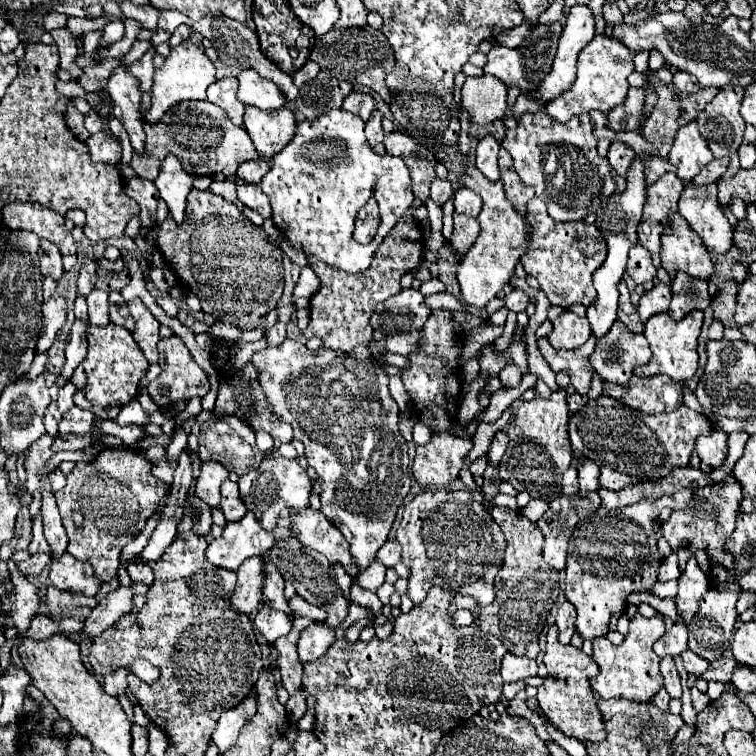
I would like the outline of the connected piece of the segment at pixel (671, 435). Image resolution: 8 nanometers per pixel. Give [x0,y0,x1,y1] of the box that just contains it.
[570,394,714,490]

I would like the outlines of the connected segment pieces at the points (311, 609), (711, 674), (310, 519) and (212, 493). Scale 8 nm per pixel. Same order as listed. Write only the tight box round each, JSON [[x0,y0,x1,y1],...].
[[290,596,326,620],[698,656,736,682],[292,508,356,576],[196,460,228,506]]

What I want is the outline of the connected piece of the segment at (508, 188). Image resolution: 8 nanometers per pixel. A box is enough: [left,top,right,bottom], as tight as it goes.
[500,148,534,214]

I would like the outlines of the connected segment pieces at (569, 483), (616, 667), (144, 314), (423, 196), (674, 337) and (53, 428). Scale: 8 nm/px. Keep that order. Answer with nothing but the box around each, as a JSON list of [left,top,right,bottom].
[[562,466,578,496],[590,612,666,702],[128,300,158,362],[384,130,438,202],[634,312,702,382],[44,406,62,436]]

